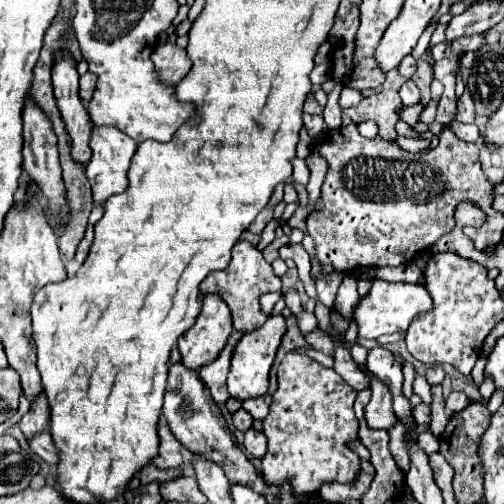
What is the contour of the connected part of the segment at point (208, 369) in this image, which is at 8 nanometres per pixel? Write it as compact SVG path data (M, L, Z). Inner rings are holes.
M233 331L229 341L227 341L227 347L219 353L219 357L211 363L207 363L203 369L199 369L199 375L203 379L203 383L209 387L211 391L211 397L217 405L223 405L229 395L227 395L227 387L225 387L225 379L227 379L227 371L231 367L231 355L233 355L233 349L235 345L239 343L239 339L243 337L241 331Z

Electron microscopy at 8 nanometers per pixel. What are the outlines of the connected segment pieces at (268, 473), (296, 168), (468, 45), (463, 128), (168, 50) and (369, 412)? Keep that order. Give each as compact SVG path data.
M297 351L287 353L283 363L279 365L277 377L279 377L279 387L273 395L271 411L263 419L263 433L269 441L261 467L263 479L271 485L279 485L285 479L291 479L291 487L295 495L315 495L319 487L325 485L327 481L353 483L361 471L361 459L349 447L349 443L357 441L357 431L359 431L359 423L353 411L355 391L333 369L319 365L309 355Z
M297 157L293 159L293 179L299 185L307 185L309 183L309 169L307 169L303 159L297 159Z
M465 35L455 41L451 41L453 55L463 55L467 51L477 51L485 43L485 35Z
M453 123L453 131L457 137L461 137L463 141L481 141L481 131L475 123L465 125L465 123Z
M175 43L161 45L153 55L151 61L163 85L177 85L191 69L191 61L185 49L179 49Z
M371 375L371 391L373 391L373 397L371 397L369 405L365 407L367 425L371 429L385 429L385 431L389 431L397 423L397 419L393 415L393 409L391 409L391 393L373 375Z

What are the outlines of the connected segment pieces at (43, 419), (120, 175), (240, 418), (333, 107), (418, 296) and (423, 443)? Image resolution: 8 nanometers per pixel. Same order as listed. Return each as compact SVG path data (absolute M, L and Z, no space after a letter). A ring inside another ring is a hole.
M39 395L39 399L35 403L31 403L31 409L27 415L23 415L23 419L19 421L19 427L25 435L27 441L33 439L35 433L45 431L49 427L49 403L45 395Z
M93 127L91 149L93 149L93 157L87 163L85 175L87 175L87 179L91 183L91 189L93 189L93 205L99 207L111 195L123 193L127 189L127 185L129 185L127 171L129 171L129 165L131 165L131 159L135 155L135 151L137 151L137 143L131 141L121 131L117 131L115 127Z
M239 409L233 413L233 425L239 429L239 431L247 431L253 423L253 417L245 411L245 409Z
M335 87L335 89L327 95L327 105L325 105L325 111L323 111L323 119L325 119L325 123L327 123L329 129L337 129L337 127L341 127L339 93L341 93L341 87Z
M375 279L371 285L371 291L359 299L353 311L353 321L357 323L357 333L361 339L377 339L387 333L407 331L411 319L431 309L431 297L425 291L423 285L411 285L411 283L389 283L383 279Z
M430 430L421 432L417 437L417 442L428 456L439 450L440 441Z

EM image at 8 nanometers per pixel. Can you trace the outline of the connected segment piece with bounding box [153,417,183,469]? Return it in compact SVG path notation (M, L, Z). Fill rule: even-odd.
M161 417L159 419L159 455L153 459L153 465L157 465L159 469L169 469L169 467L177 467L183 461L181 455L181 443L175 439L175 435L171 433L171 429L167 427L167 421Z

